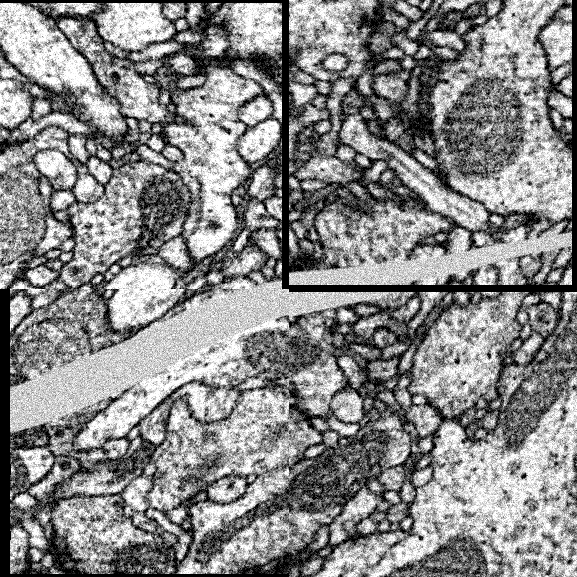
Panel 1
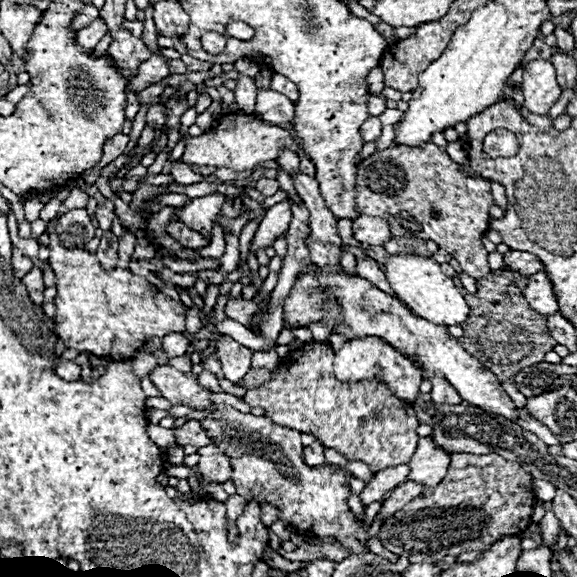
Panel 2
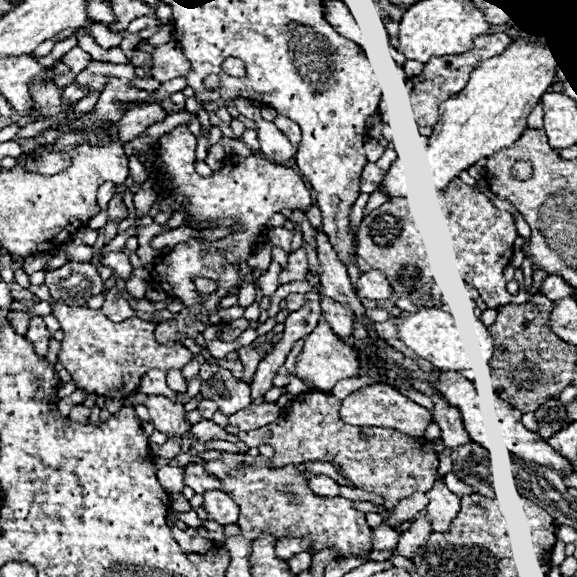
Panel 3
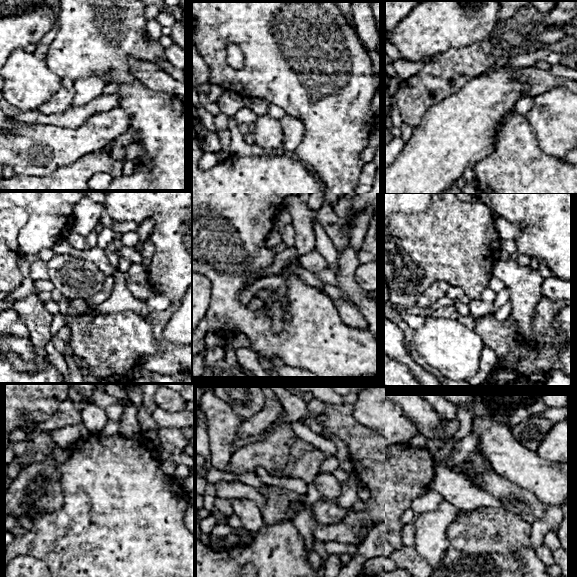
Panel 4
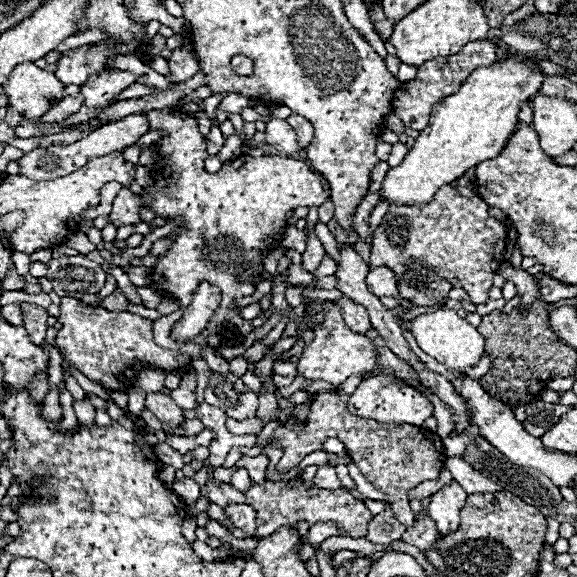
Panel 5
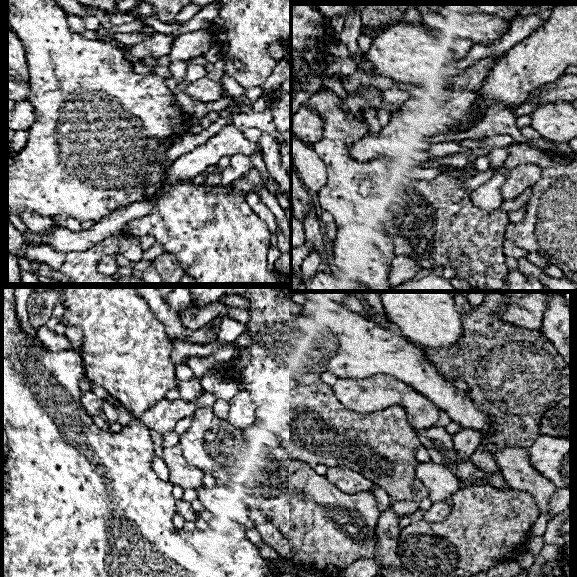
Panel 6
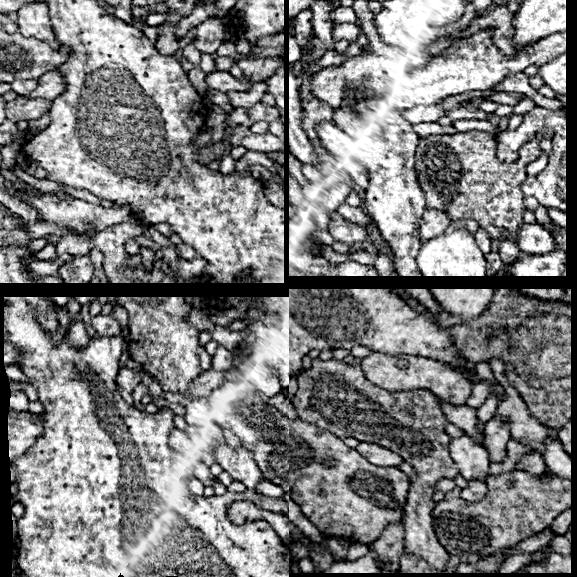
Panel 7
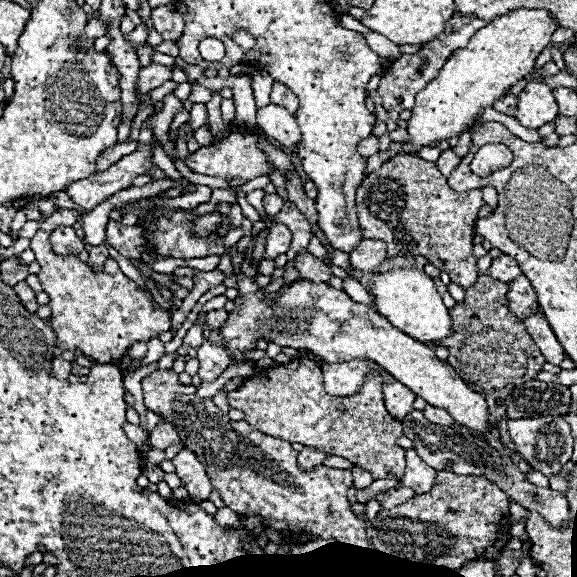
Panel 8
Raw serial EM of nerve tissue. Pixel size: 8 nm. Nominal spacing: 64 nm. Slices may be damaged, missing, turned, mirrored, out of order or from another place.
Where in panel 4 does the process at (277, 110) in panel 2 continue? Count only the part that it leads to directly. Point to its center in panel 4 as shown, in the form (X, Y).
(269, 135)

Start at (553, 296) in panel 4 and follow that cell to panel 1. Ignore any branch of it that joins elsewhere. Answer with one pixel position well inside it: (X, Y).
(38, 277)

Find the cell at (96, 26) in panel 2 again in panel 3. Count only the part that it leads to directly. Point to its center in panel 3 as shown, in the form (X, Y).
(72, 94)

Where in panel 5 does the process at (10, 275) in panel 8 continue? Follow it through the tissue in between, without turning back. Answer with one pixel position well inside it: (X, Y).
(11, 312)

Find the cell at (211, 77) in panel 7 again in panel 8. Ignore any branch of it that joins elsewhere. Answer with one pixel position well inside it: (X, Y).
(152, 77)

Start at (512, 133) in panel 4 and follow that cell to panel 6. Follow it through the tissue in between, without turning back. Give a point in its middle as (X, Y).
(572, 207)

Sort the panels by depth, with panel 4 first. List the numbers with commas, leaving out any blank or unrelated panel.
4, 5, 3, 2, 8, 1, 6, 7

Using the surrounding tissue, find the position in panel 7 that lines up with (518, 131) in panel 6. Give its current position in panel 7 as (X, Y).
(532, 87)

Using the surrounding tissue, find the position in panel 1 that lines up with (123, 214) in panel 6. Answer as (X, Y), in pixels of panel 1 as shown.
(466, 211)

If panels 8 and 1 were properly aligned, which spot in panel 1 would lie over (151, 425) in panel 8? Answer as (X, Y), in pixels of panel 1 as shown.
(400, 471)

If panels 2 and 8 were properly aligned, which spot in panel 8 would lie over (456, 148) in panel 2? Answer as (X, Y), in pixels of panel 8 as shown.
(450, 162)

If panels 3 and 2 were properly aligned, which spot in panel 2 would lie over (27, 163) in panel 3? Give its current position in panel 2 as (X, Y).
(29, 113)

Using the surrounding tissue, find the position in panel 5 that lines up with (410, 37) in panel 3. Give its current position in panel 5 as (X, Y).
(405, 42)

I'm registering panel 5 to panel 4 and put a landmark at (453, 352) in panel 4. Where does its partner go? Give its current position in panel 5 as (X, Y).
(456, 347)

